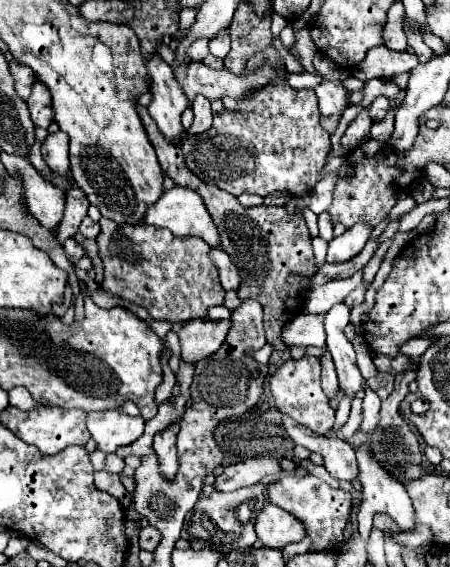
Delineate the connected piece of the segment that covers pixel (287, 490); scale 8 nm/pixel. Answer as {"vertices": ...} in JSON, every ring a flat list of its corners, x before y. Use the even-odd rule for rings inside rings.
{"vertices":[[282,475,278,481,268,485,266,493,270,503,286,509,288,513,298,517,306,525,306,531,312,539,310,551,340,551,342,549,342,543,344,543,342,529,346,527,350,505,352,505,350,493,342,489,334,489,314,475]]}

